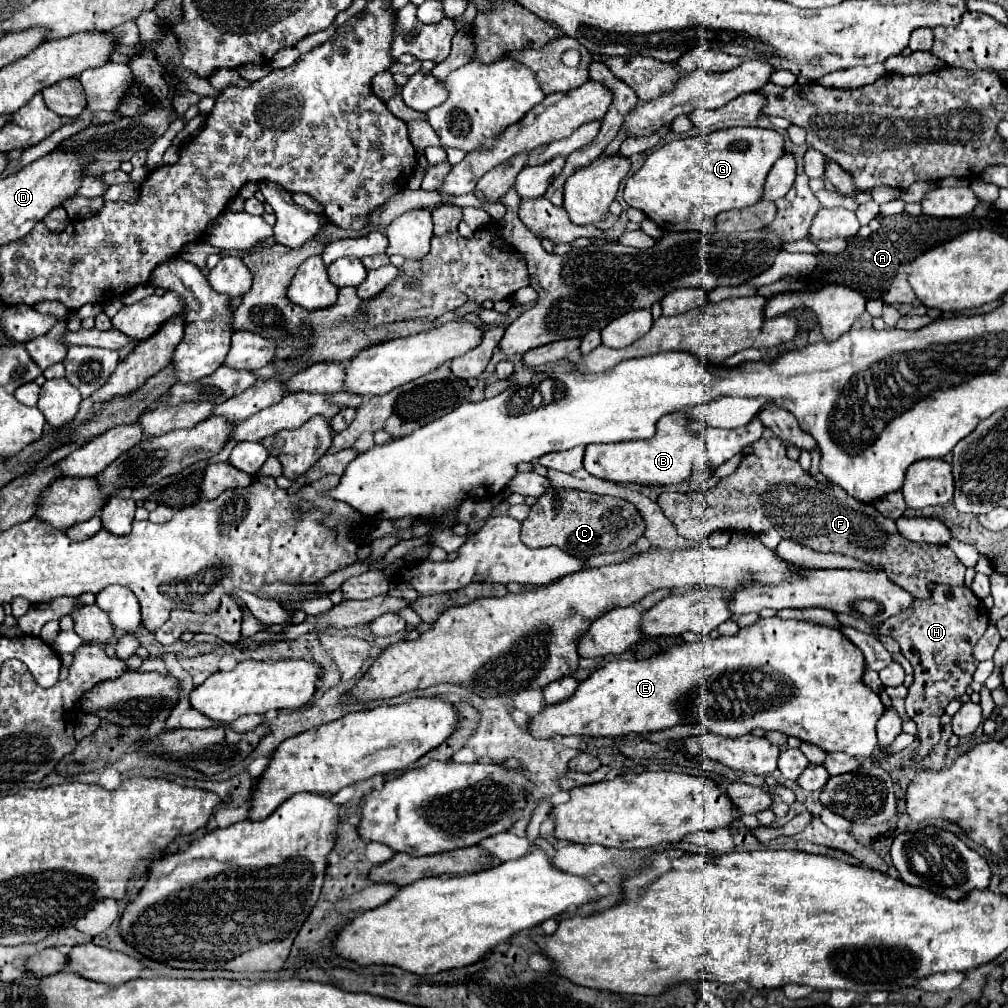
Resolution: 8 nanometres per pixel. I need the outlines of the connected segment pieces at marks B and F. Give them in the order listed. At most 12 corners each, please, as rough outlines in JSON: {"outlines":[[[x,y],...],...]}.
{"outlines":[[[668,414],[650,440],[588,444],[584,468],[616,484],[678,486],[704,436]],[[760,438],[708,492],[662,492],[678,534],[760,532],[882,564],[914,598],[964,584],[948,546],[816,482]]]}

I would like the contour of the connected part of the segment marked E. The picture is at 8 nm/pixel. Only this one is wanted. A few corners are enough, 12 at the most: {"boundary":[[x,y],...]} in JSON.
{"boundary":[[760,618],[614,660],[536,738],[702,724],[872,758],[884,706],[838,628]]}

